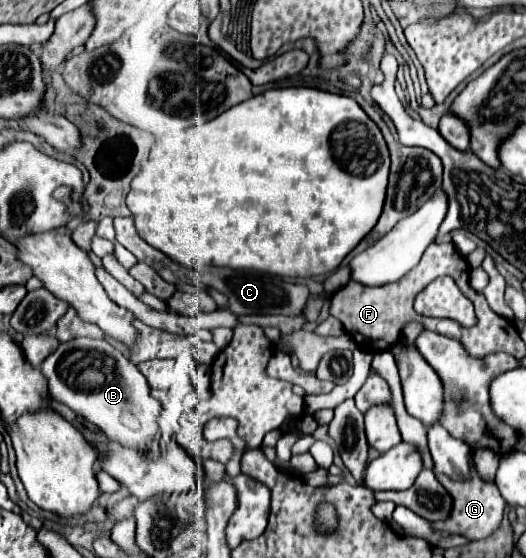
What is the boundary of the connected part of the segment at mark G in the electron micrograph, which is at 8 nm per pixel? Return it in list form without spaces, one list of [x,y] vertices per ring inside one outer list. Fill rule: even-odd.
[[[475,470],[469,482],[453,482],[443,476],[437,478],[449,490],[449,494],[453,494],[453,518],[449,518],[449,522],[433,522],[433,526],[441,526],[441,530],[449,530],[451,534],[465,536],[467,540],[485,540],[499,528],[505,512],[505,500],[501,498],[495,484],[483,482]]]

